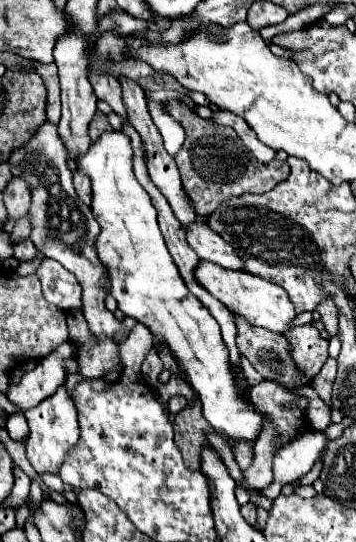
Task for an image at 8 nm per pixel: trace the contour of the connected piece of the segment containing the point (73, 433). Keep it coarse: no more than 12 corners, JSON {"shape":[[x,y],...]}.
{"shape":[[65,386],[25,412],[27,458],[57,474],[79,442],[77,408]]}

